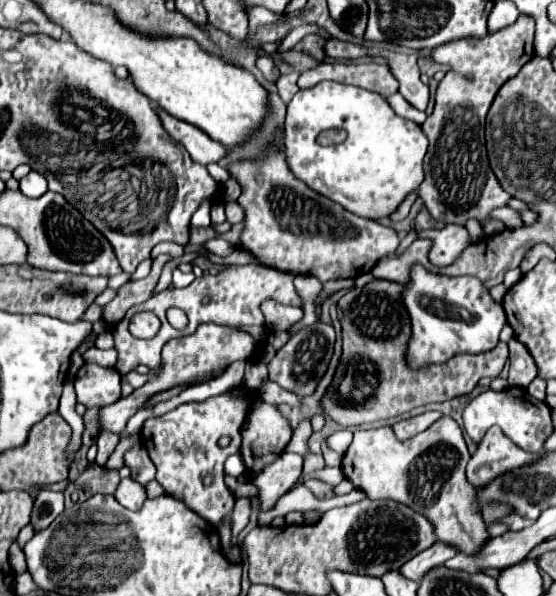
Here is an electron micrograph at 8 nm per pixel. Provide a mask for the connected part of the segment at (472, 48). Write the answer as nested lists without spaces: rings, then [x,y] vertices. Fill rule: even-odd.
[[[519,16],[515,24],[495,34],[487,34],[481,40],[455,40],[433,50],[433,60],[449,66],[437,88],[435,110],[421,126],[429,138],[429,150],[425,156],[425,180],[419,186],[419,196],[433,220],[465,226],[469,218],[475,218],[483,226],[485,236],[505,230],[501,220],[491,218],[495,208],[509,204],[509,194],[497,182],[487,160],[483,132],[485,116],[503,82],[513,78],[521,66],[535,56],[533,38],[535,18]]]

